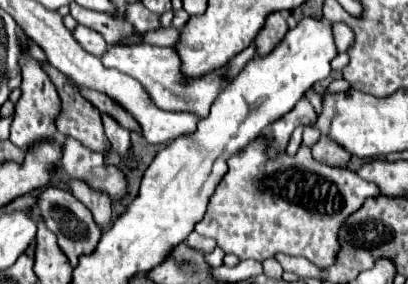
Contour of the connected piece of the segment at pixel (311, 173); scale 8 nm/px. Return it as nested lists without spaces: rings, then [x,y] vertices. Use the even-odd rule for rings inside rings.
[[[265,136],[255,138],[245,146],[245,150],[237,152],[227,160],[227,174],[217,184],[213,196],[209,198],[209,206],[205,212],[205,220],[201,220],[195,230],[201,236],[213,238],[225,254],[235,254],[239,260],[259,260],[271,258],[279,252],[289,256],[305,256],[317,266],[331,266],[333,256],[337,256],[337,230],[349,214],[361,208],[365,198],[377,196],[379,190],[371,182],[365,182],[349,168],[329,166],[317,162],[311,156],[309,146],[299,146],[297,154],[279,152],[275,158],[261,154],[261,146],[267,146]]]

